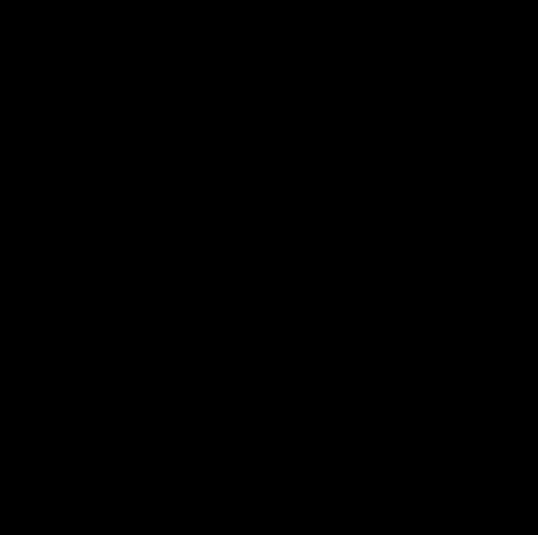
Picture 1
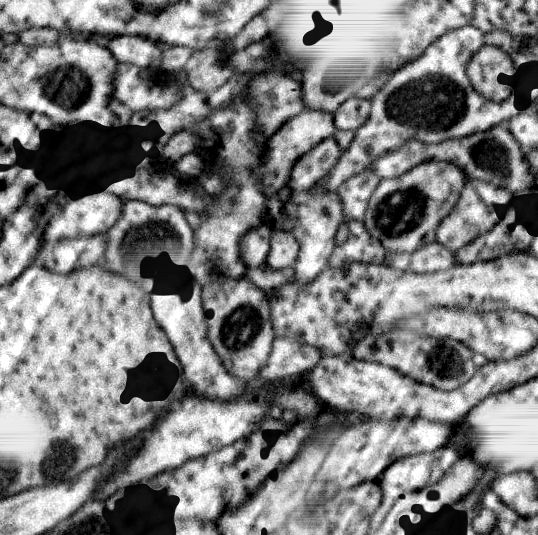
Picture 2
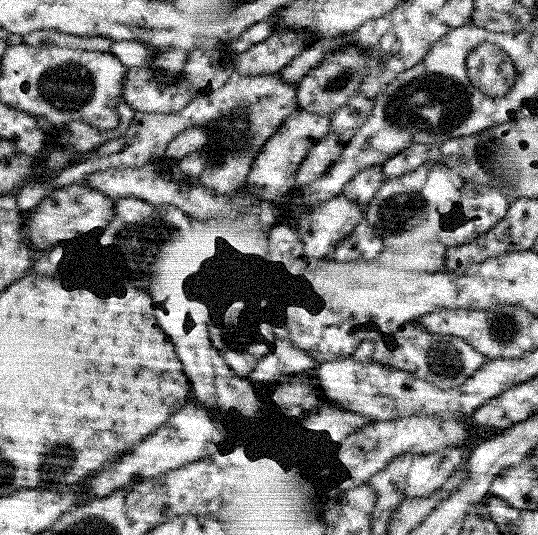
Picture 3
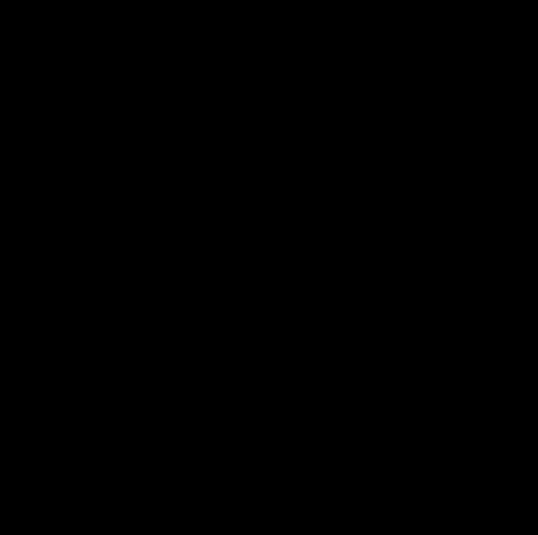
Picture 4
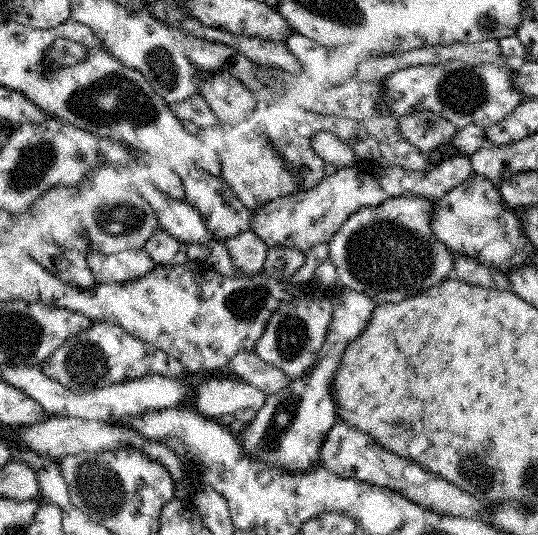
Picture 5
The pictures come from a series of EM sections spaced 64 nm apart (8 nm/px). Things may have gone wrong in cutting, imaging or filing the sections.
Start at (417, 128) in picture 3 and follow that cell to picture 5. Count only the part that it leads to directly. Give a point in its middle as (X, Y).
(99, 95)

